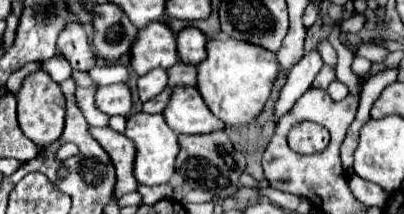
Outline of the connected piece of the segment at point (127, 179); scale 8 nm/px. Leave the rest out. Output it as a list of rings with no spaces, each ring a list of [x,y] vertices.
[[[92,127],[90,133],[94,135],[94,139],[98,139],[98,143],[102,143],[106,153],[114,161],[114,167],[116,167],[116,173],[118,173],[116,195],[122,197],[130,191],[136,191],[140,183],[134,177],[134,157],[136,157],[134,143],[126,135],[116,133],[110,127],[104,127],[104,129]]]

